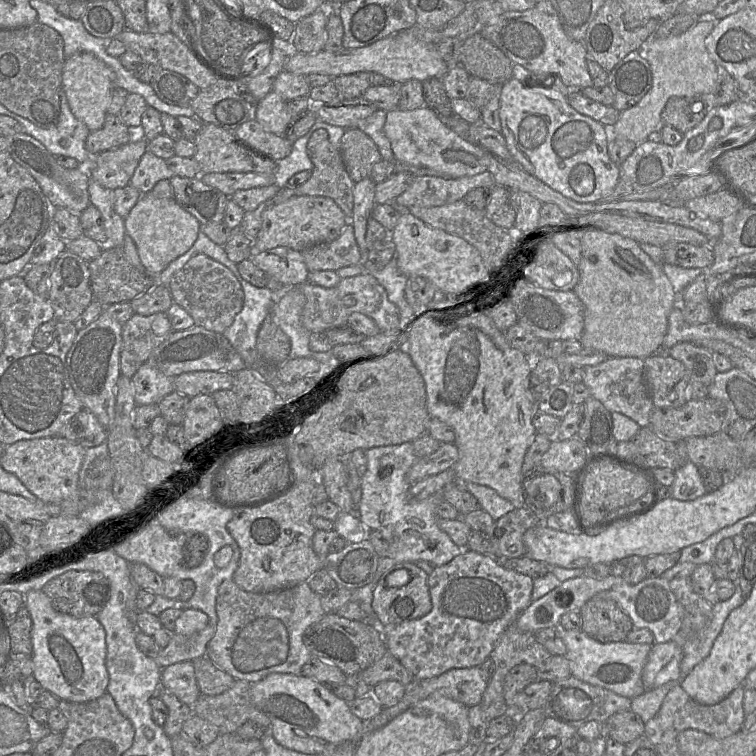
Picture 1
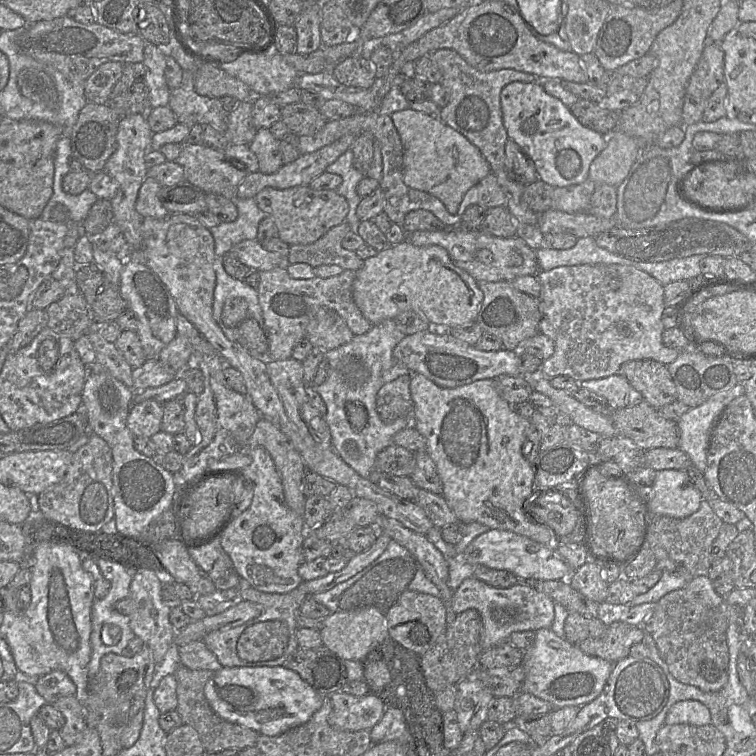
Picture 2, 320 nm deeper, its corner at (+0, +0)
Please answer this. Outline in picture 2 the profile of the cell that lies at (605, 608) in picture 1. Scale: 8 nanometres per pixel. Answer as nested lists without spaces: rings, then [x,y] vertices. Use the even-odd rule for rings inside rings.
[[[613,621],[599,638],[587,638],[578,646],[589,656],[616,663],[629,655],[630,648],[643,640],[643,628],[622,621]]]

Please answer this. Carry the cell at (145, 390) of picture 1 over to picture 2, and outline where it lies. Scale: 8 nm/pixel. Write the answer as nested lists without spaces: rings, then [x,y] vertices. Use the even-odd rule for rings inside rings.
[[[147,400],[131,406],[126,424],[134,437],[151,438],[161,431],[163,404]]]

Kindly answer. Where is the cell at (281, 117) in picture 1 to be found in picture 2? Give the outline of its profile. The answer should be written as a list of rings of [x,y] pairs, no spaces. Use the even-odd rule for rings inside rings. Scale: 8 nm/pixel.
[[[260,128],[249,144],[258,159],[258,171],[264,174],[276,172],[283,164],[280,140],[275,138],[269,128]]]

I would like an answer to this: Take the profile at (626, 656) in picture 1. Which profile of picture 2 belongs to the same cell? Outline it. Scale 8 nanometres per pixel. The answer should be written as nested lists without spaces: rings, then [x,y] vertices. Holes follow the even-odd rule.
[[[551,628],[535,632],[534,644],[524,651],[521,666],[525,671],[522,692],[530,693],[551,703],[556,709],[567,706],[583,706],[597,698],[610,674],[614,663],[584,654],[578,645],[558,637]]]

